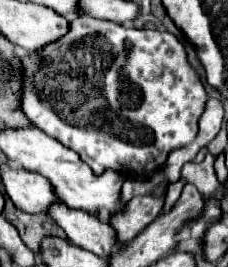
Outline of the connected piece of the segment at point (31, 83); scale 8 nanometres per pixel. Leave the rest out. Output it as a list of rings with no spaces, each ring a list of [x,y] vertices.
[[[91,16],[73,18],[71,20],[71,32],[67,36],[63,36],[63,40],[59,40],[59,44],[51,44],[51,48],[43,48],[43,52],[37,52],[31,58],[23,58],[21,62],[23,62],[23,68],[25,68],[25,72],[23,72],[23,112],[27,114],[27,118],[37,128],[41,128],[43,132],[47,132],[49,136],[59,140],[63,146],[77,152],[79,158],[83,158],[83,162],[89,164],[95,174],[103,174],[109,168],[121,172],[123,176],[147,176],[147,174],[157,172],[165,164],[171,150],[193,142],[193,138],[197,136],[199,118],[201,118],[201,114],[205,110],[205,104],[209,100],[209,94],[207,94],[199,74],[187,62],[187,52],[185,52],[183,44],[173,34],[157,32],[157,30],[123,28],[115,22],[97,20],[97,18],[91,18]]]

